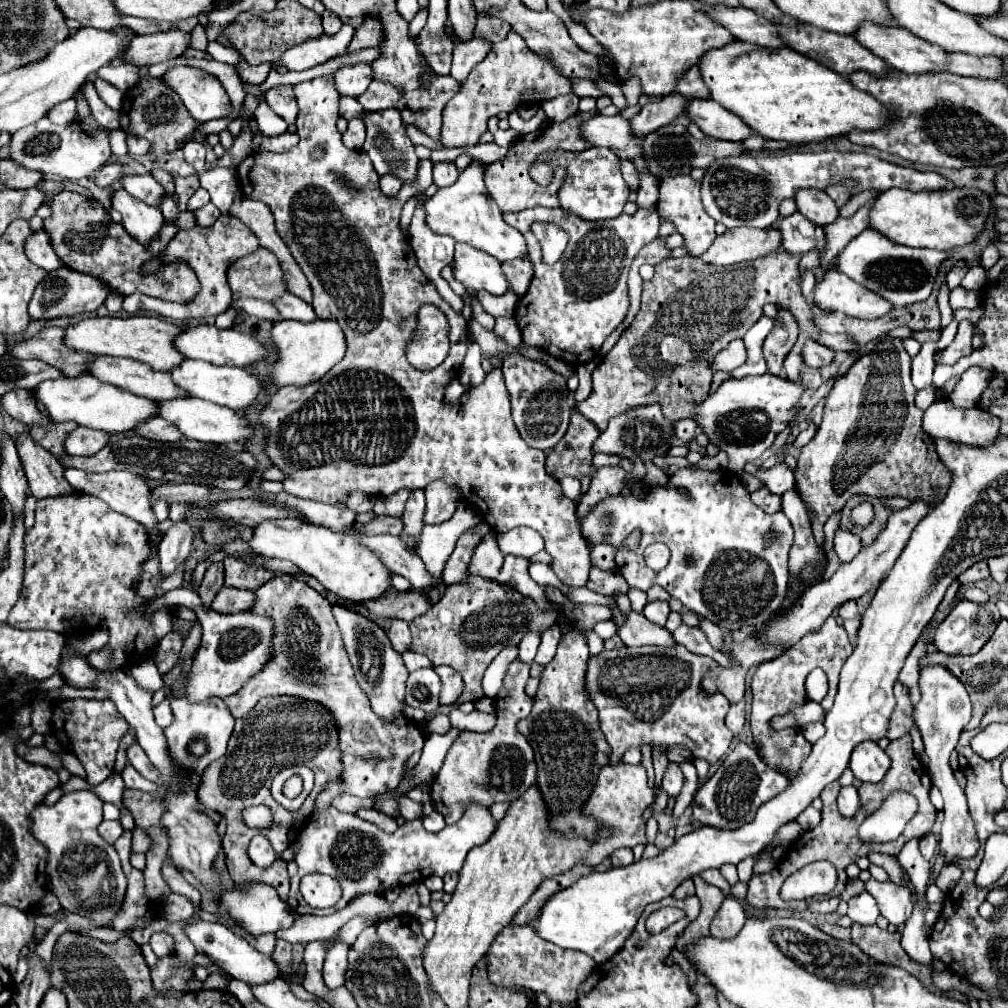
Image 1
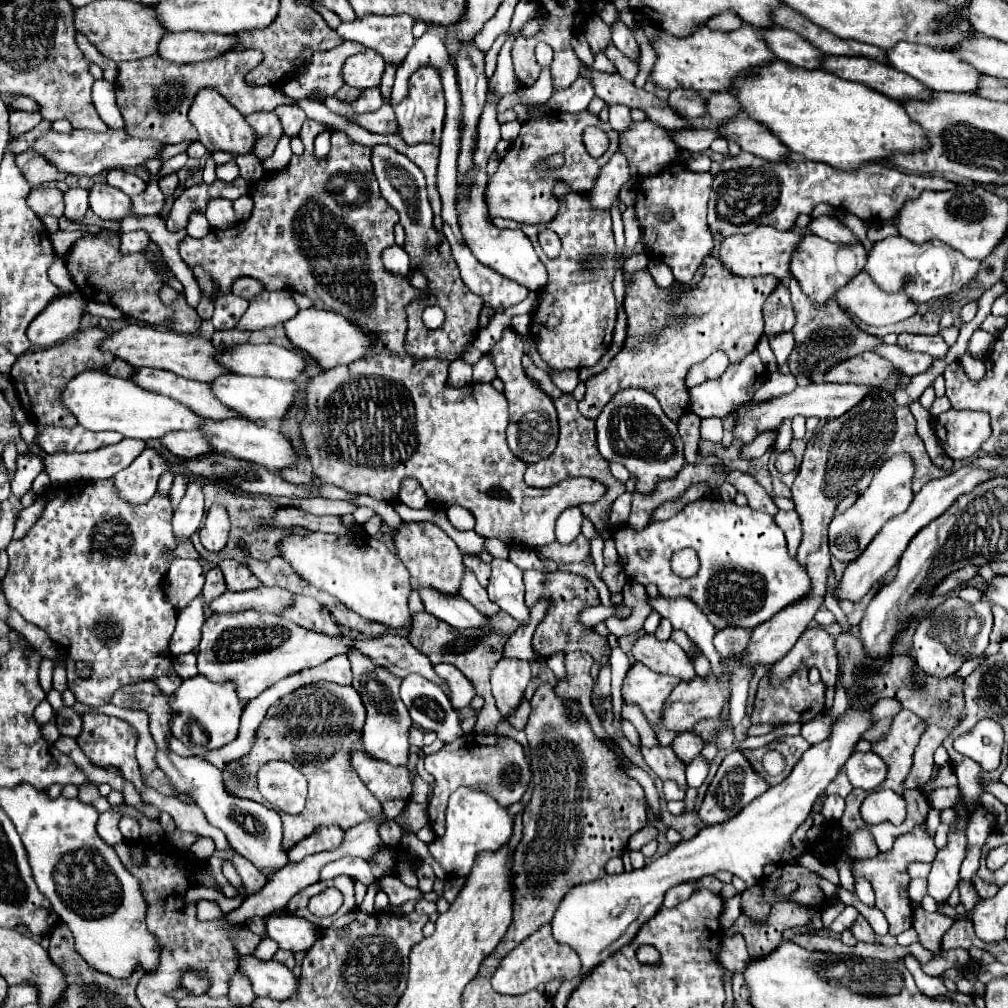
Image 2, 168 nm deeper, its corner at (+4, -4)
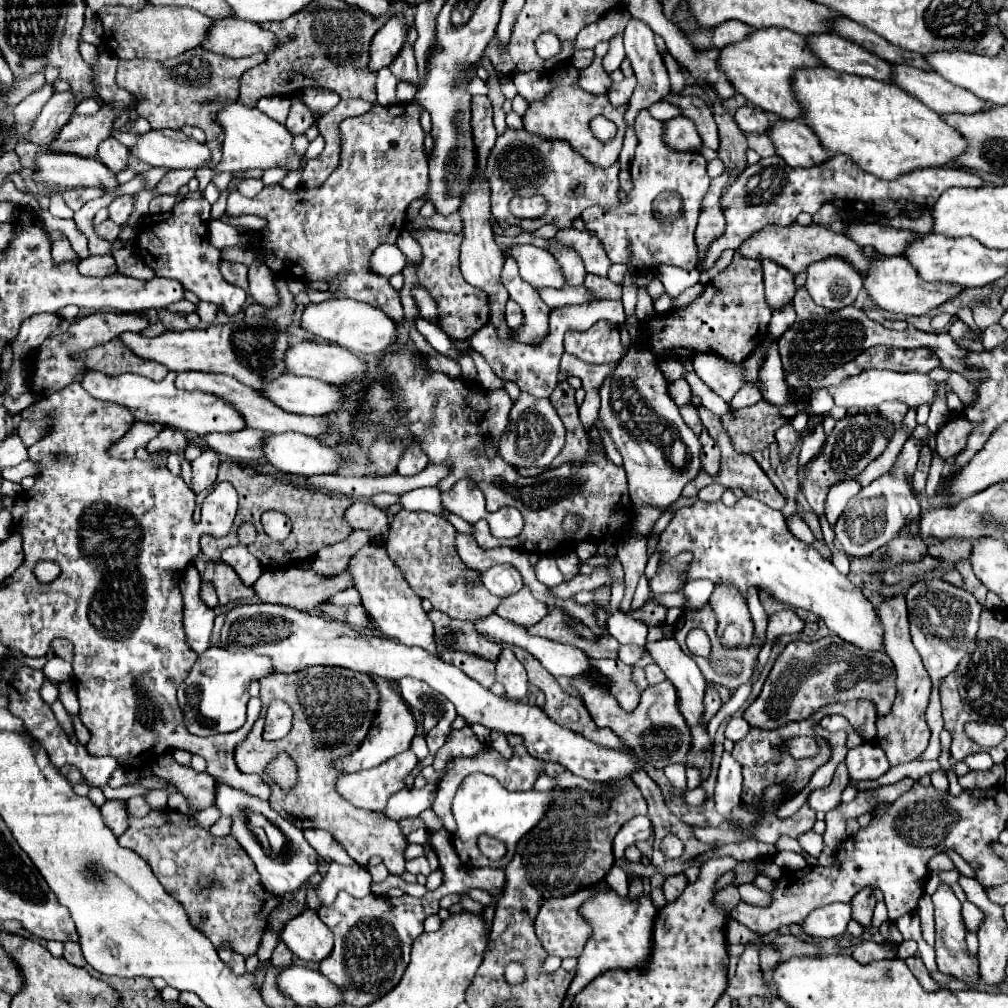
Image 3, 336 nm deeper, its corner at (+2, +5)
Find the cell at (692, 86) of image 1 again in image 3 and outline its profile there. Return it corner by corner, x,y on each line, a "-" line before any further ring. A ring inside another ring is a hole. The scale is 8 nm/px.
751,102
737,108
735,120
737,120
737,126
743,132
759,132
759,134
763,134
763,132
769,130
767,114
763,110
757,110
757,106
753,106

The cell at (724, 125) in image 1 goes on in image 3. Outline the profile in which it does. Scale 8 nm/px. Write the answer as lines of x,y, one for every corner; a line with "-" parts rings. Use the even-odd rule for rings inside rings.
777,120
767,136
771,138
777,156
793,168
815,166
829,158
827,150
803,120

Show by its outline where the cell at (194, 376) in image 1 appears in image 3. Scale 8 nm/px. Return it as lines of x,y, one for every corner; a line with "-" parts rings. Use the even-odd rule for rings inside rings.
283,374
273,382
265,382
261,394
285,412
307,416
323,416
341,406
341,390
335,384
293,374

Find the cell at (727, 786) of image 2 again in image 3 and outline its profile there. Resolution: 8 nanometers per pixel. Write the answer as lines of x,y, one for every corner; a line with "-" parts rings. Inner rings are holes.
725,752
721,766
719,766
715,794
713,794
715,810
727,818
731,808
741,804
741,788
743,788
741,764
737,764
737,760
731,756
731,752

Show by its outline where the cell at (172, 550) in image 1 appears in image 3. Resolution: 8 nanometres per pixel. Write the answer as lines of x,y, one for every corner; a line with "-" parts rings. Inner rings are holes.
203,450
203,454
191,462
193,464
193,476
191,476
193,494
201,494
203,490
213,488
219,462
221,462
219,454
215,454
213,450

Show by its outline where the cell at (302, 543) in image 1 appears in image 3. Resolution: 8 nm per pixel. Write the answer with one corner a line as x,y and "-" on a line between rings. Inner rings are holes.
379,542
365,544
347,564
345,568
351,576
353,588
361,594
361,606
369,612
369,616
377,622
379,630
393,640
399,640
407,646
421,646
429,650
431,654
435,652
435,642
433,642
433,622
427,618
425,610
421,608
421,598
409,590
409,584
405,578
401,578
401,570
389,562
389,554
385,554
385,546

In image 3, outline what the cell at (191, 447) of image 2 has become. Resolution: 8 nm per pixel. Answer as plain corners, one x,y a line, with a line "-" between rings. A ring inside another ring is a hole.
245,428
245,430
233,432
233,434
221,434
221,432
205,434
205,436
201,436
201,440
203,440
205,448
211,448
225,458
239,458
239,460
255,462
263,456
261,448
263,448
265,436
267,434
261,430

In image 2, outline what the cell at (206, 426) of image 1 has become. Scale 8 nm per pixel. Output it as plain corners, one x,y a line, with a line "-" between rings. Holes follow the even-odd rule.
205,419
203,435
207,435
207,441
219,451
219,453
231,453
239,459
257,463
267,469
287,469
297,463
297,453
291,445
291,441
271,427
255,427
247,419
225,419
225,423
213,423
213,419

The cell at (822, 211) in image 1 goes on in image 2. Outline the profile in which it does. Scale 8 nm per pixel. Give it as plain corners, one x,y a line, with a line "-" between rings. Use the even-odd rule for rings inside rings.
819,217
819,219
813,219
809,229
823,237
823,239
829,239
833,243
841,243
841,245
855,245
855,243
861,243
861,239
849,229
845,227
841,221
837,221
835,217

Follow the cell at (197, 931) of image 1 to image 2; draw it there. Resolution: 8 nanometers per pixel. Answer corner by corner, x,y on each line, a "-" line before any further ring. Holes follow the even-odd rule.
251,957
239,959
239,971
247,973
253,985
253,993
275,1001
291,999
297,993
297,977
283,963
257,961

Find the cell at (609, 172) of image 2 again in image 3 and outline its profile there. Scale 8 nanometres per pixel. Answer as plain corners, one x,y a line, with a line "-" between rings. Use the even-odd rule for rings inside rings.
631,18
625,32
623,32
623,42
625,42
627,58
629,58
631,66
633,66
635,76
637,76
637,86
635,86
635,92
633,92
631,100
629,100
629,110
625,114
625,124
633,126
633,120
637,116
637,112
641,108
649,108
655,102
655,98
663,98
665,94
669,94
671,86
669,86
669,74
667,74
667,68
663,64
663,58
661,58
655,42
653,42
653,30
645,22

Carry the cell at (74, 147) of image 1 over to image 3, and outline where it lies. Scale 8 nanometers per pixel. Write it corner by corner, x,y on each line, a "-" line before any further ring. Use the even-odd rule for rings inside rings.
151,130
137,136
137,144
129,154
151,164
165,168
193,168
207,164
211,152
205,144
187,138
181,130

